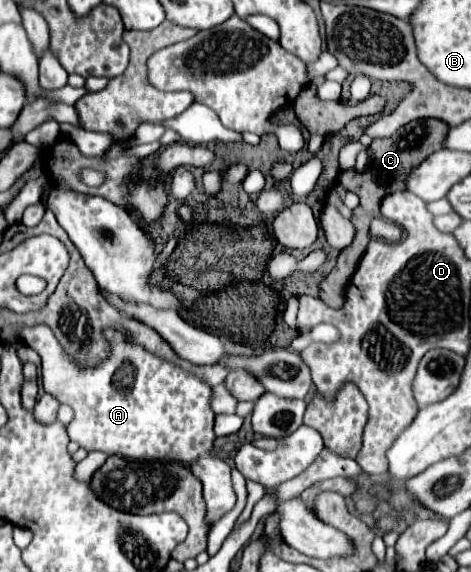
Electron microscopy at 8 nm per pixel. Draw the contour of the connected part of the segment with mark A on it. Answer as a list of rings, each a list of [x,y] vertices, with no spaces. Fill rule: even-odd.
[[[47,324],[23,326],[19,328],[21,340],[33,348],[41,356],[41,374],[43,374],[43,388],[51,394],[57,394],[63,404],[69,404],[75,412],[73,422],[67,426],[69,438],[79,442],[79,446],[87,450],[101,450],[105,454],[117,454],[123,458],[133,460],[179,460],[191,468],[191,472],[203,484],[203,498],[207,502],[207,520],[213,524],[225,512],[235,506],[235,490],[231,484],[231,468],[227,462],[215,462],[217,458],[211,456],[211,446],[215,440],[213,434],[213,418],[215,412],[211,410],[211,396],[213,388],[197,378],[195,374],[163,360],[137,346],[125,338],[115,328],[105,328],[105,340],[109,342],[109,356],[95,364],[95,366],[79,366],[77,358],[73,358],[55,338],[53,330]]]

